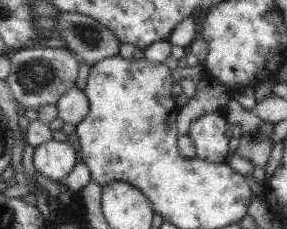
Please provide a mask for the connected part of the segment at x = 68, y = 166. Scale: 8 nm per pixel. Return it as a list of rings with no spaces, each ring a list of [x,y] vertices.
[[[51,140],[35,147],[33,161],[35,171],[61,183],[77,165],[77,151],[67,141]]]

